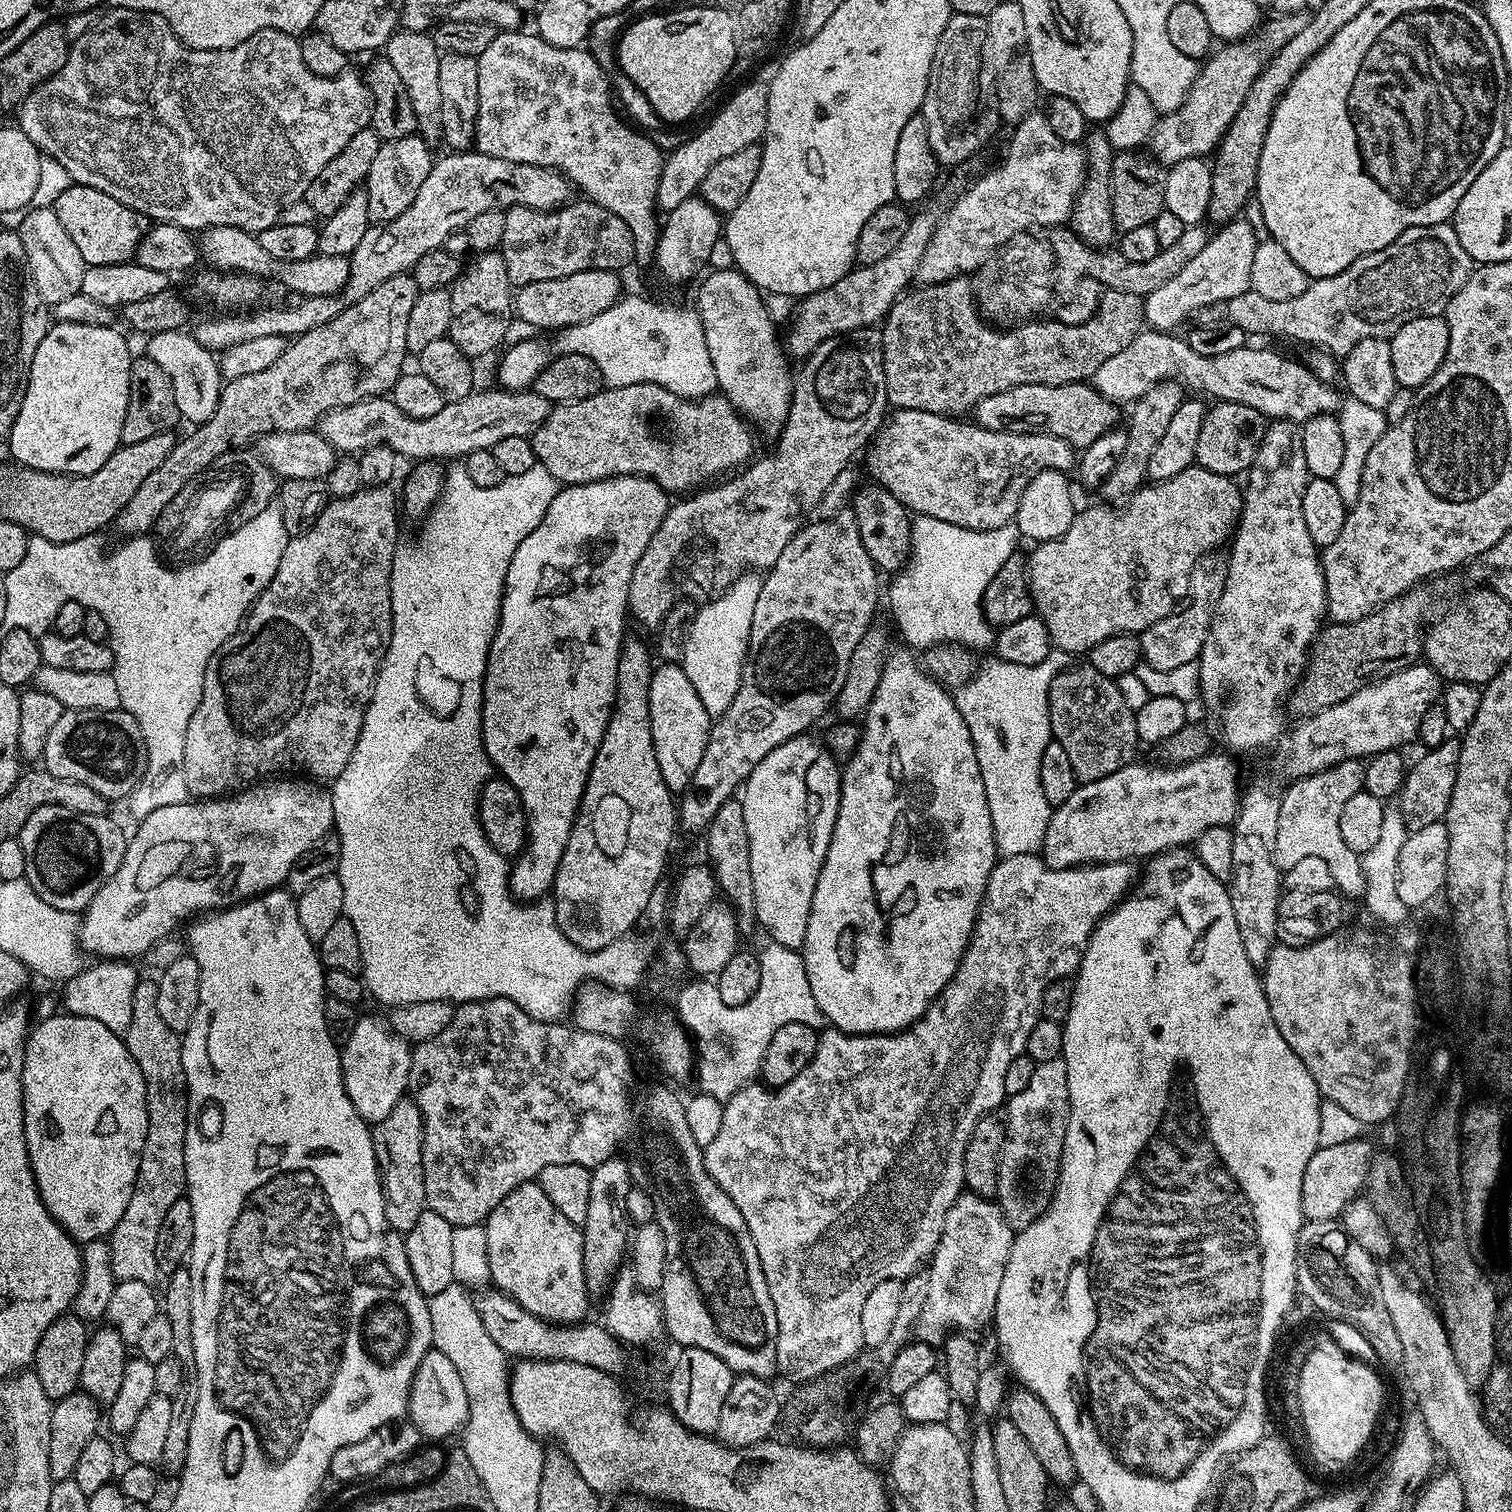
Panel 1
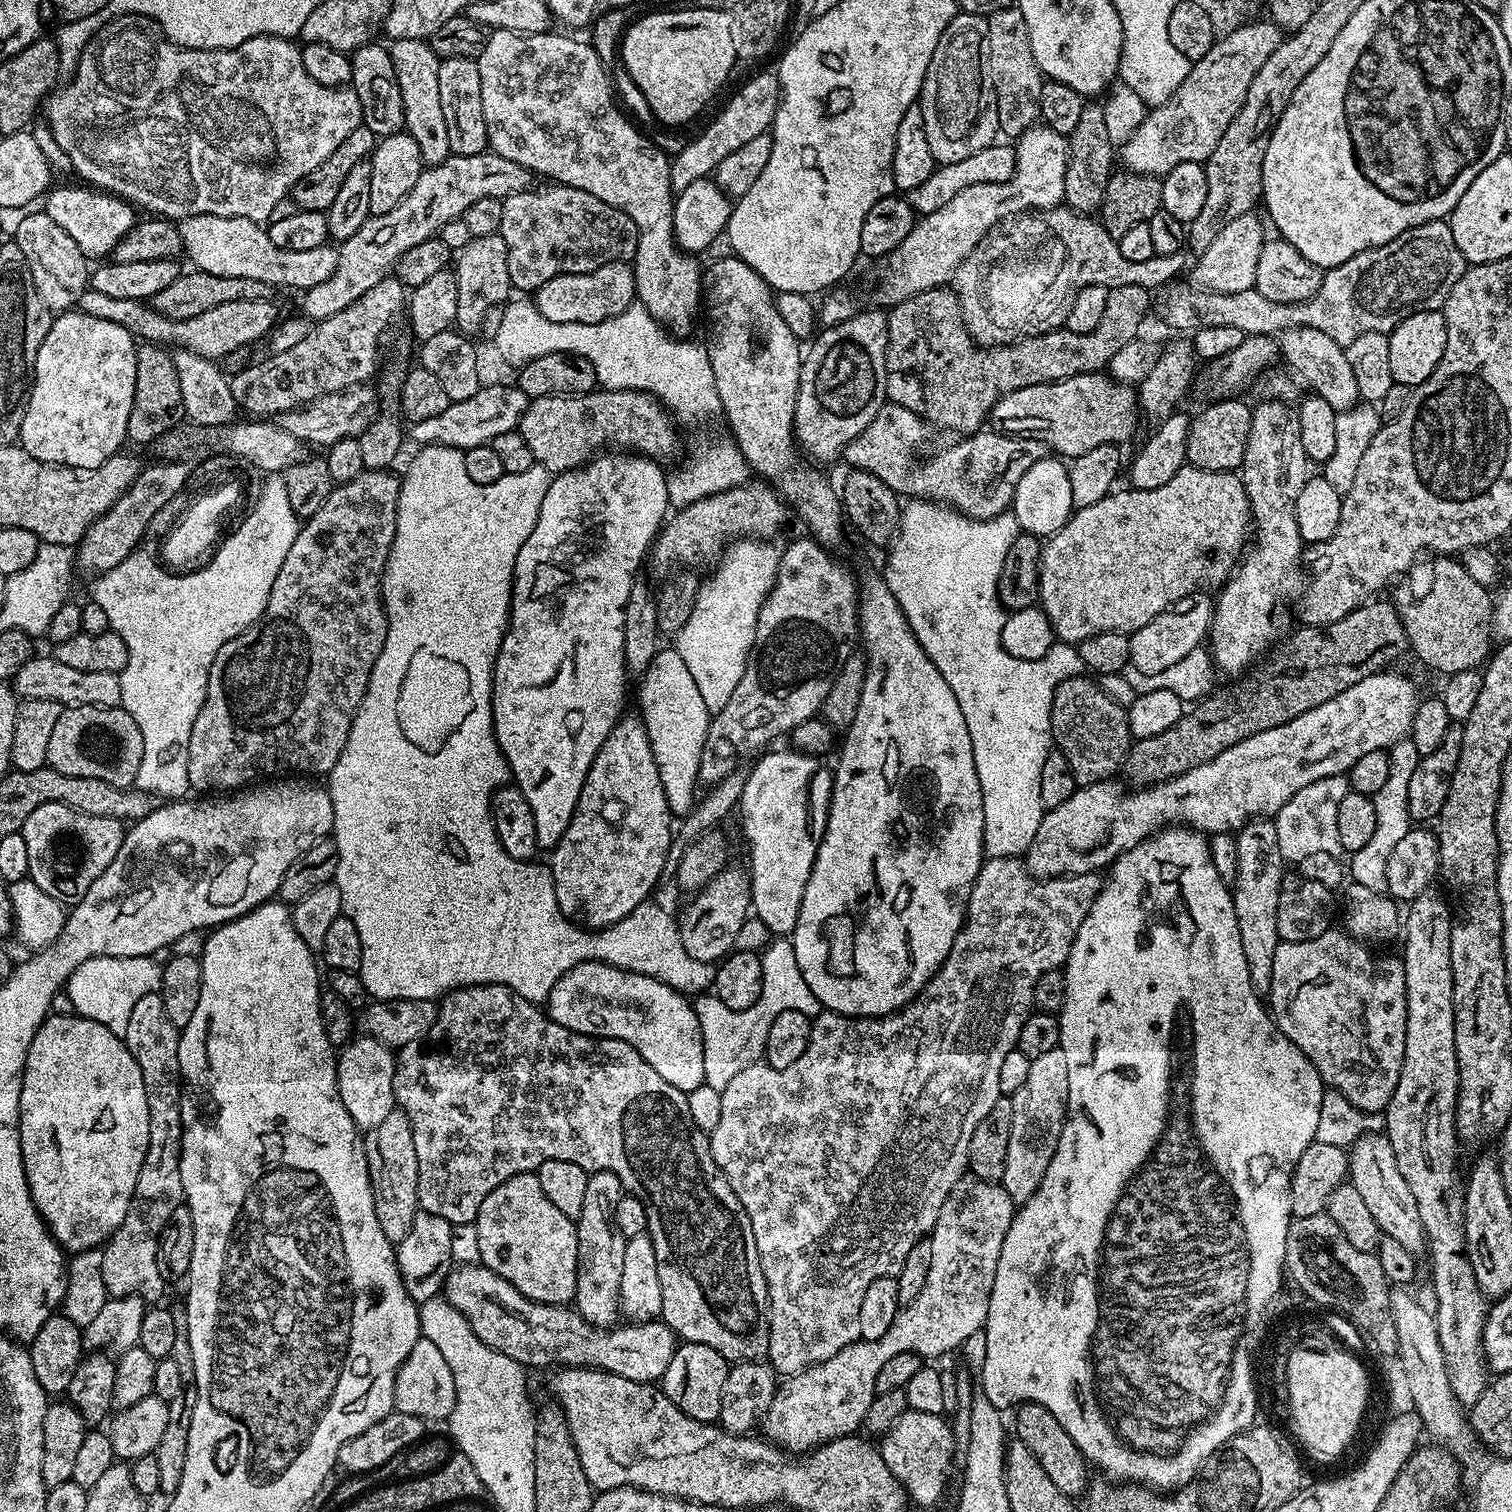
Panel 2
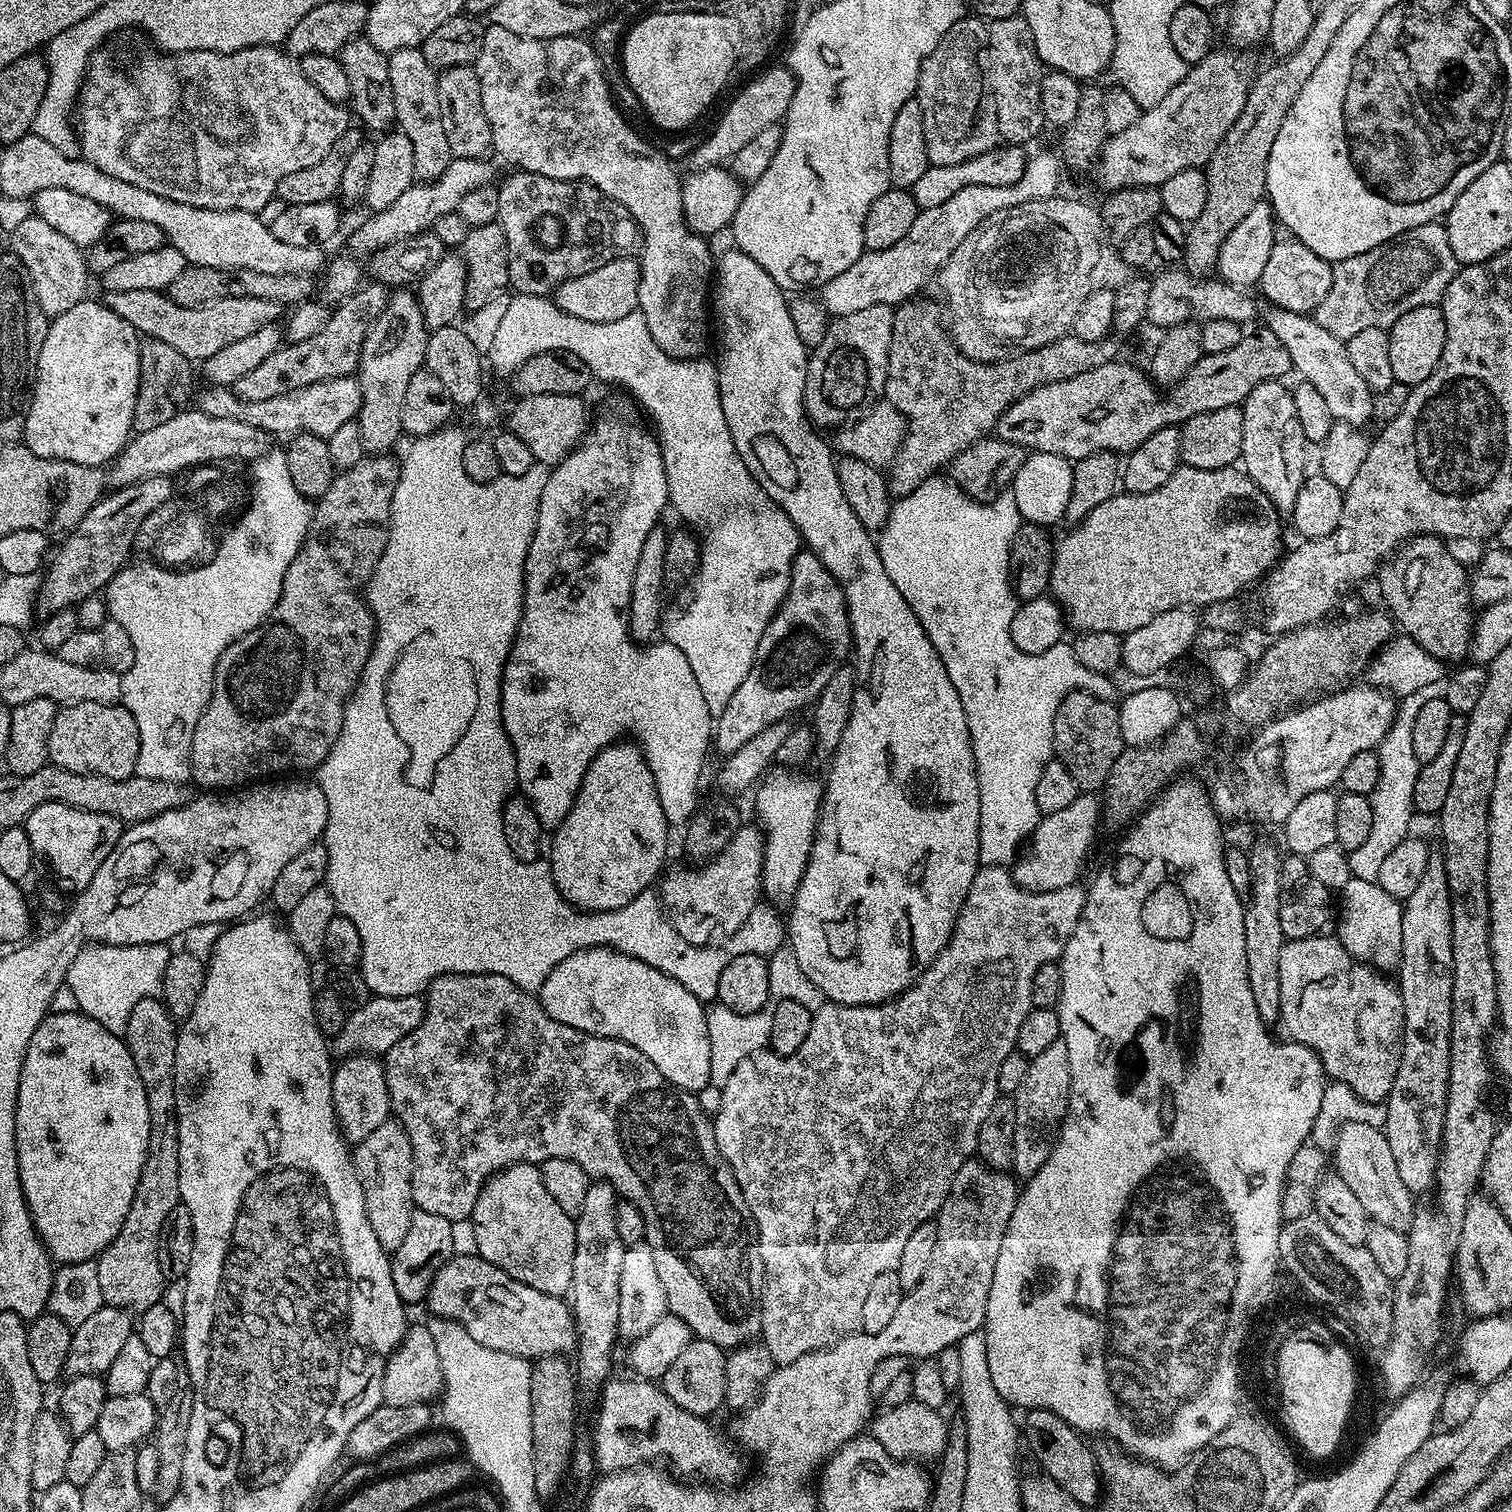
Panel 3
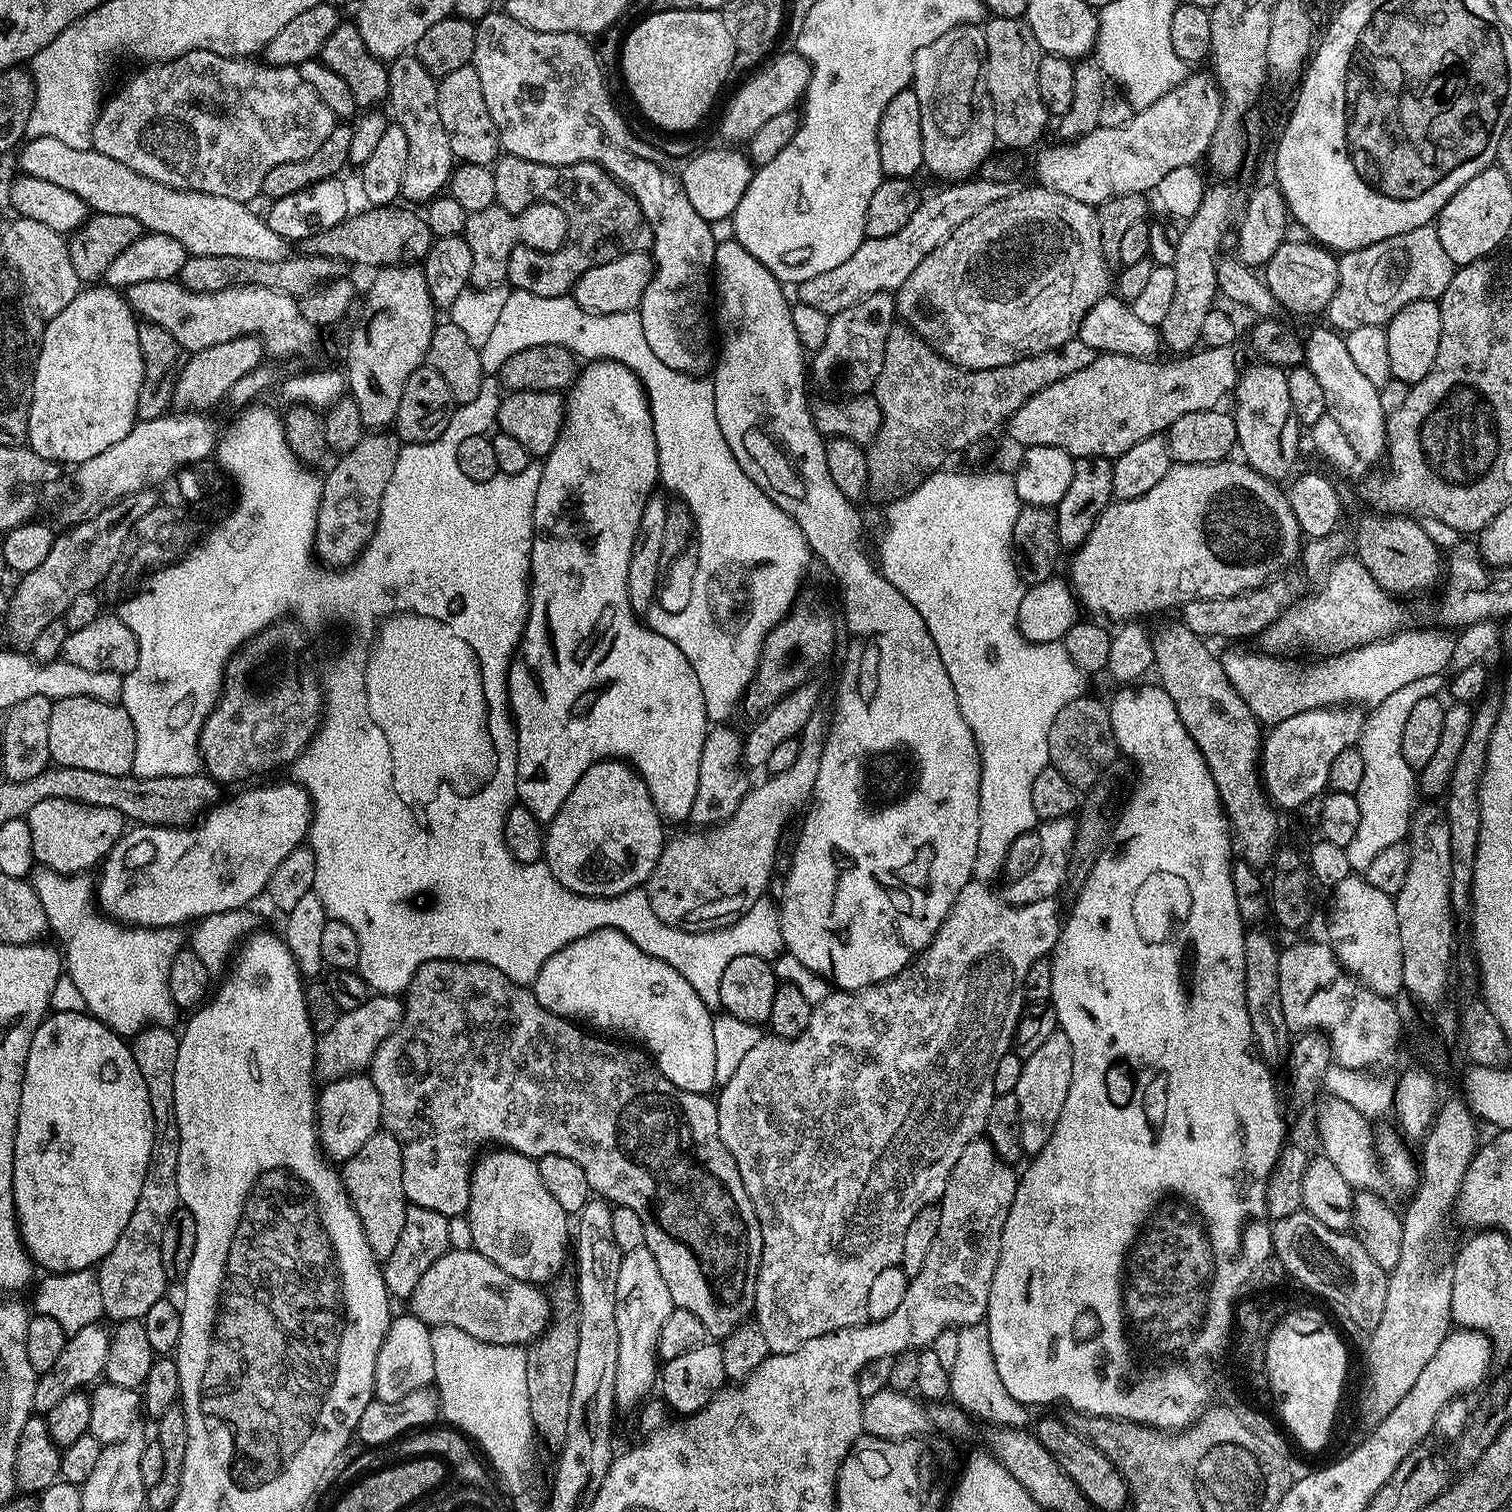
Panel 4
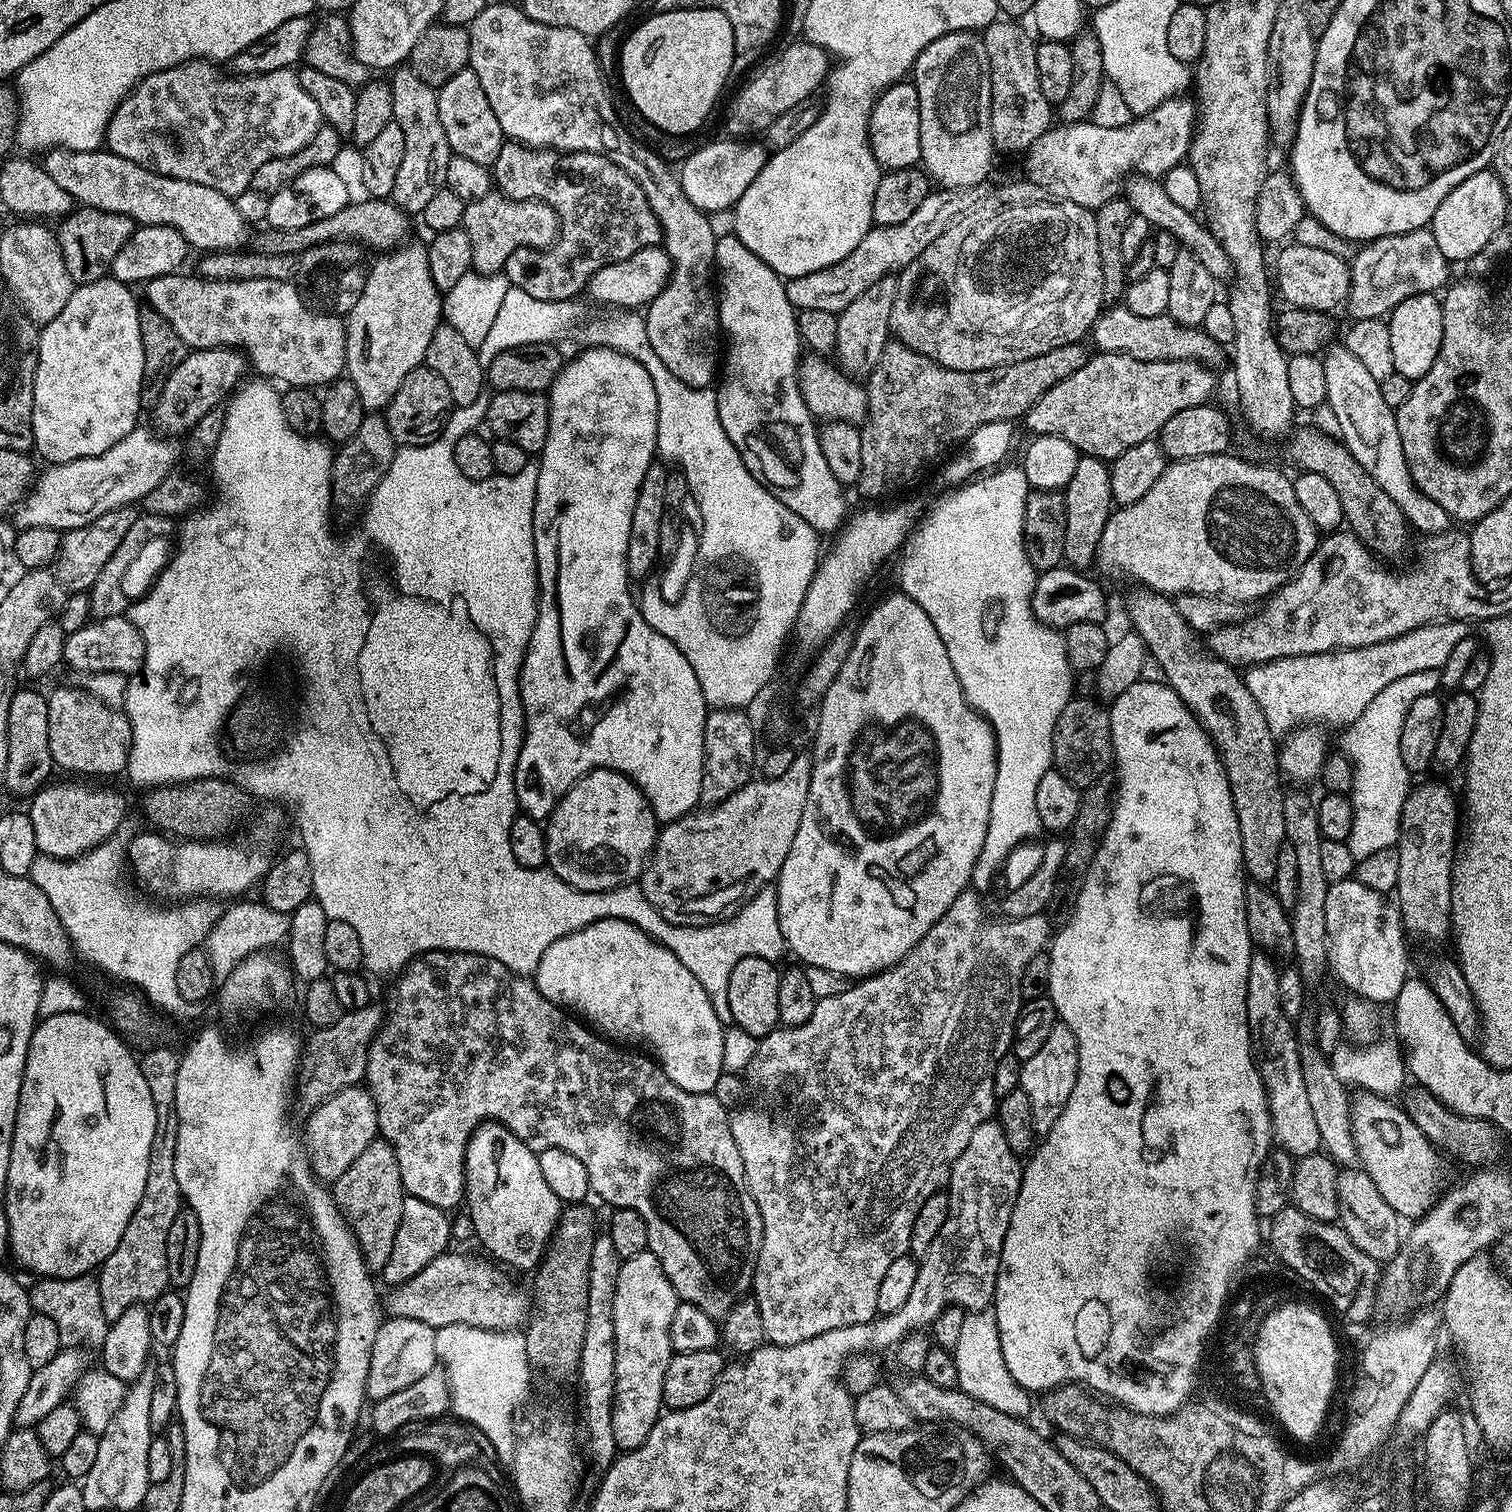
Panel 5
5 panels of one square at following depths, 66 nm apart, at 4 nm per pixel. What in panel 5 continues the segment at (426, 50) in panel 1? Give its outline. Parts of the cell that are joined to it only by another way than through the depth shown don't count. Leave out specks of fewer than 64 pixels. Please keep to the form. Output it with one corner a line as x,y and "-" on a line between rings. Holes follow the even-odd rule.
397,66
391,69
392,101
394,110
392,118
395,124
402,126
402,138
406,141
406,150
402,154
402,166
398,170
398,178
394,178
394,190
390,200
407,214
420,214
426,202
446,185
446,166
450,166
452,151
450,142
446,142
446,130
442,130
442,118
438,118
437,89
427,84
410,66

